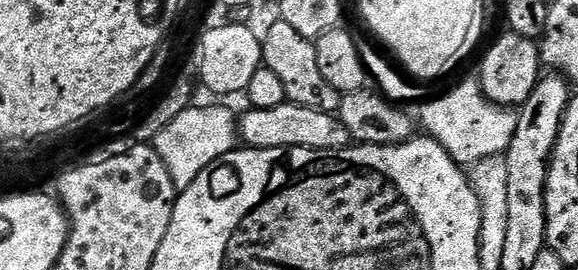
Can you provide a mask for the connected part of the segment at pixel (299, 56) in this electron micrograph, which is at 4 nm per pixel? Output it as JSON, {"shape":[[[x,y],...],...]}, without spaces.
{"shape":[[[279,18],[273,20],[273,24],[268,28],[268,33],[263,33],[262,36],[264,45],[262,64],[263,67],[274,70],[274,75],[282,82],[282,87],[286,89],[287,103],[306,106],[310,110],[339,113],[342,93],[334,90],[334,86],[330,86],[330,82],[326,82],[322,70],[318,70],[315,43],[302,38],[302,34],[298,34],[298,30],[294,30],[294,26],[290,26],[290,22]]]}

